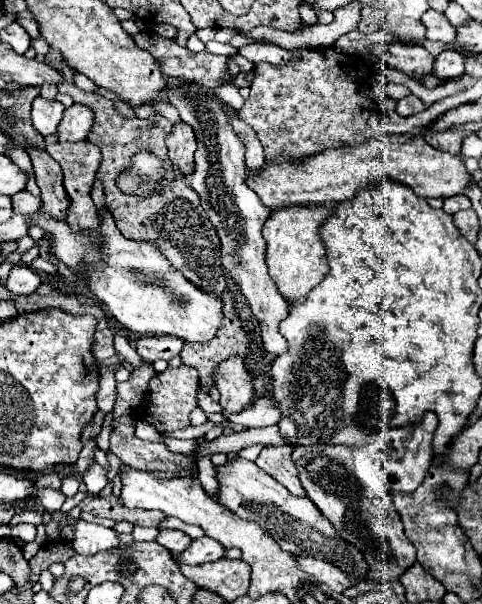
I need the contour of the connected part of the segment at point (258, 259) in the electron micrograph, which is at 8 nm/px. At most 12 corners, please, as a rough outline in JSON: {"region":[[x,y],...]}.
{"region":[[171,78],[167,98],[195,130],[199,194],[223,268],[287,354],[289,304],[267,274],[271,214],[247,186],[245,146],[213,90]]}

